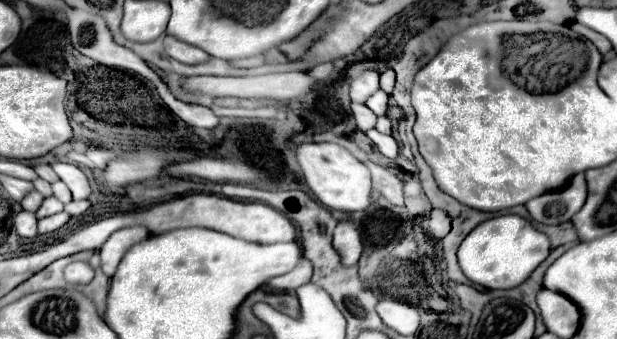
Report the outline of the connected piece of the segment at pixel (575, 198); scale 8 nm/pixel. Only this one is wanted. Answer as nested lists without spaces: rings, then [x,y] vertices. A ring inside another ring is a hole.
[[[576,174],[568,186],[562,190],[546,192],[538,198],[526,202],[530,216],[542,224],[562,224],[568,222],[586,202],[586,178],[584,174]]]

